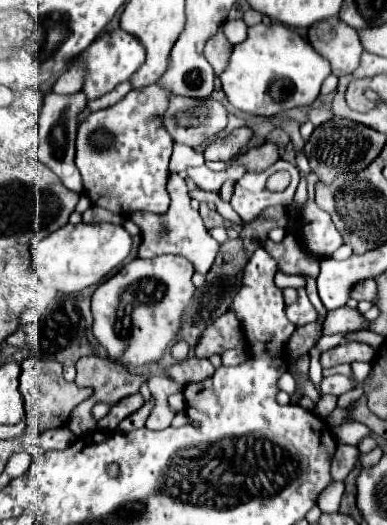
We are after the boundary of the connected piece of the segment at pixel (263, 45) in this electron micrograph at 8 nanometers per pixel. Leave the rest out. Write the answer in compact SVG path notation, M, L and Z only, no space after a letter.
M272 23L248 27L246 41L234 45L230 63L220 75L226 99L240 111L260 117L272 117L292 107L312 105L320 93L322 81L330 75L330 63L302 39L294 29Z

